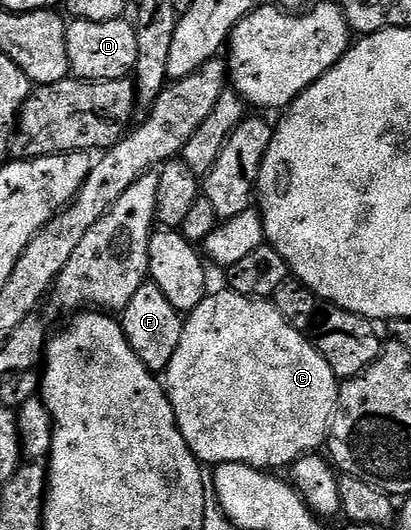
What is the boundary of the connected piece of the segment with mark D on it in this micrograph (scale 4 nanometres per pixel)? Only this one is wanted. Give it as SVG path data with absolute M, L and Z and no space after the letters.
M73 19L67 25L66 54L71 75L78 80L123 80L131 77L138 62L136 25L127 19L94 22Z

